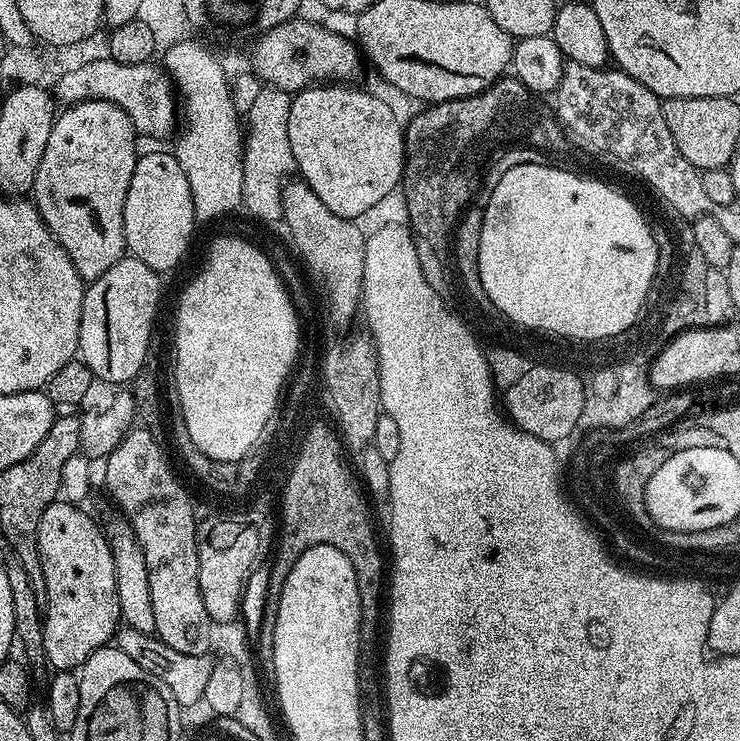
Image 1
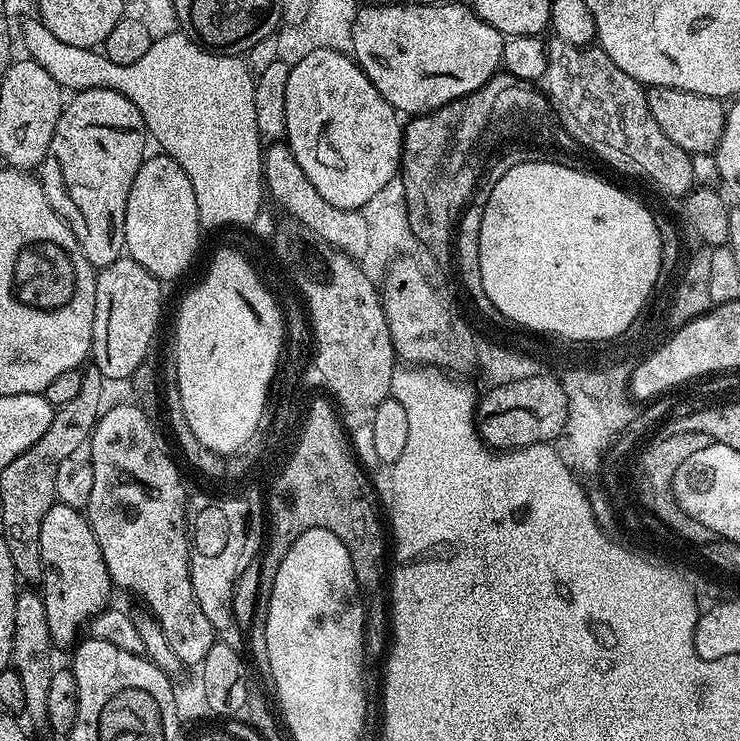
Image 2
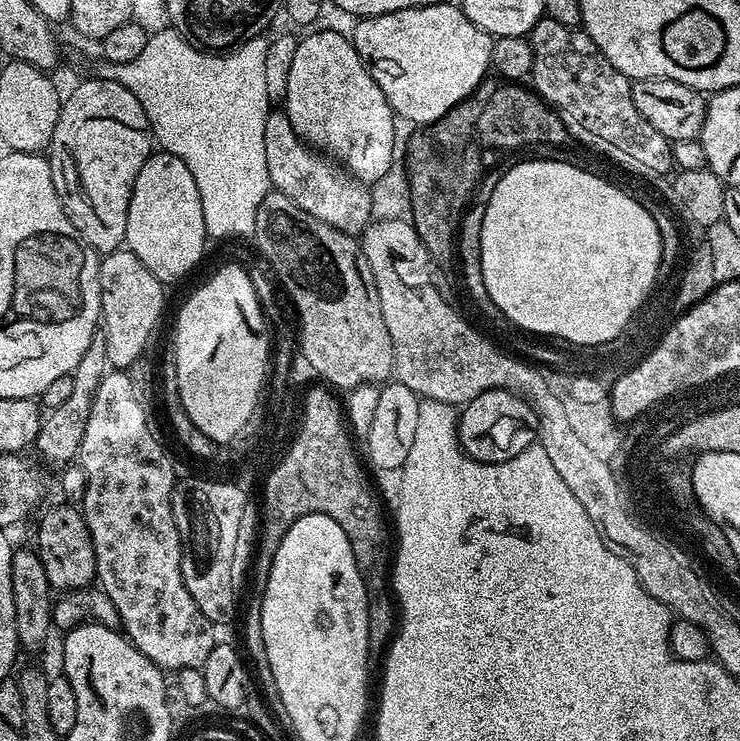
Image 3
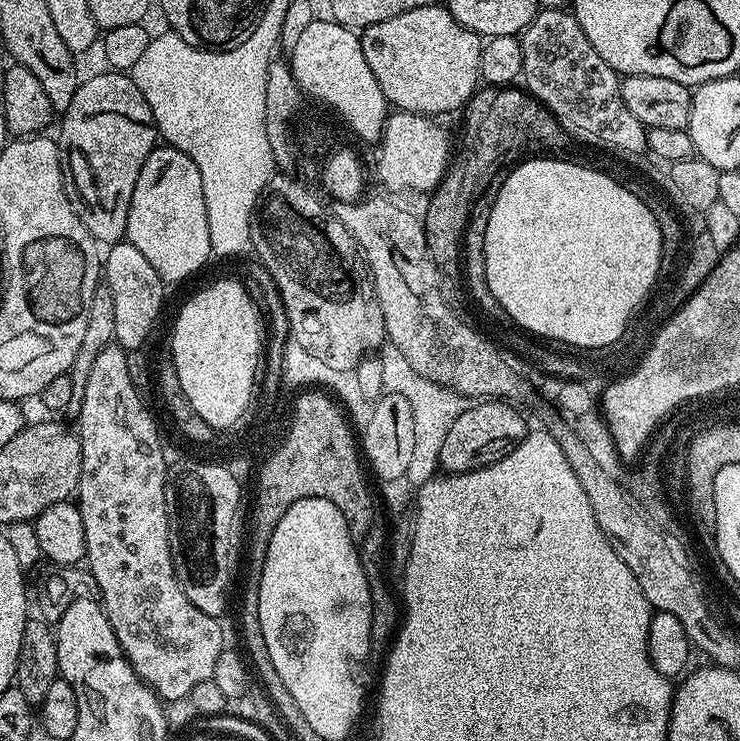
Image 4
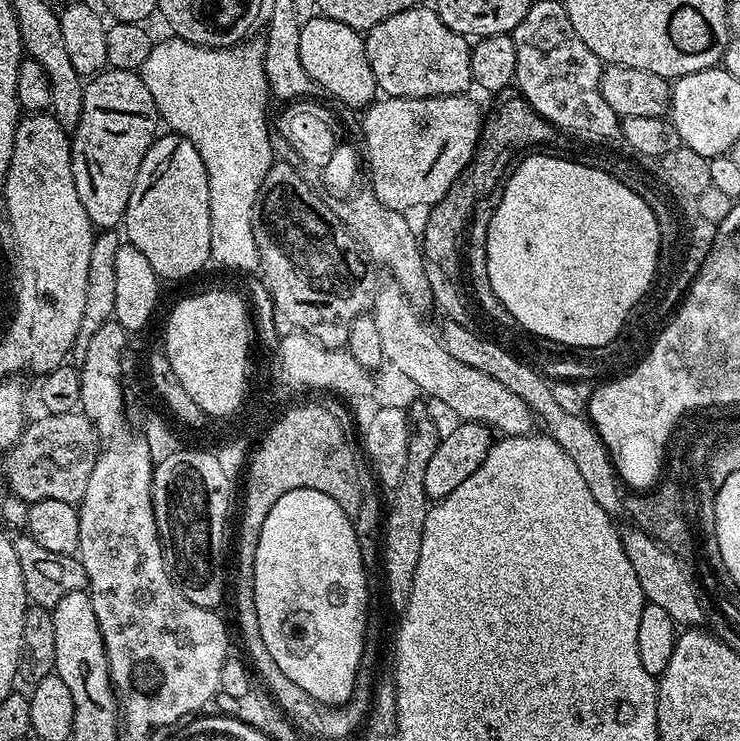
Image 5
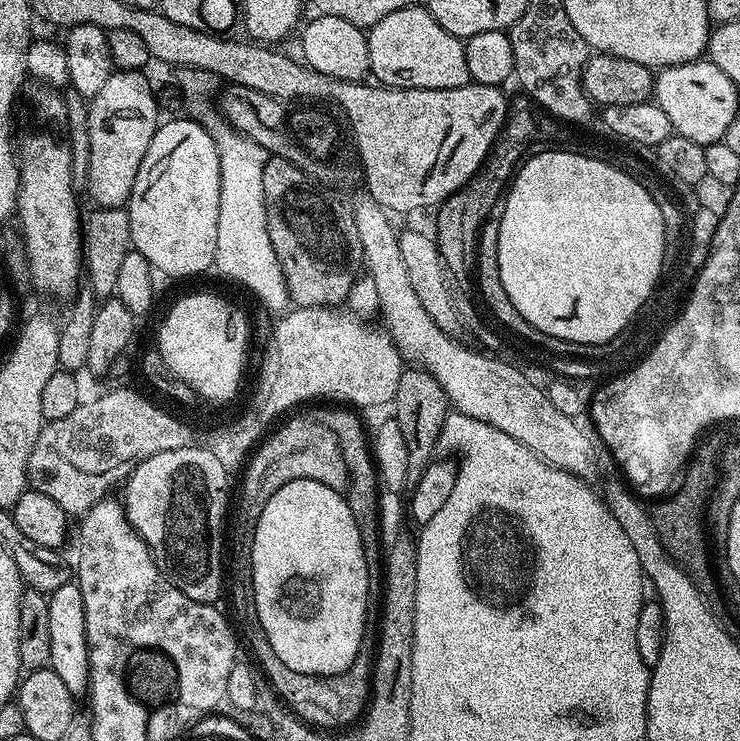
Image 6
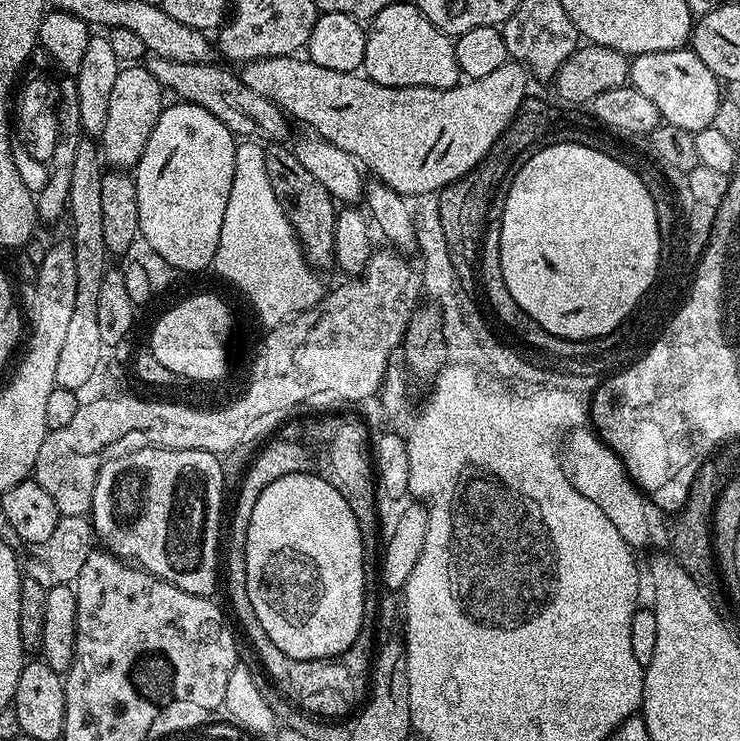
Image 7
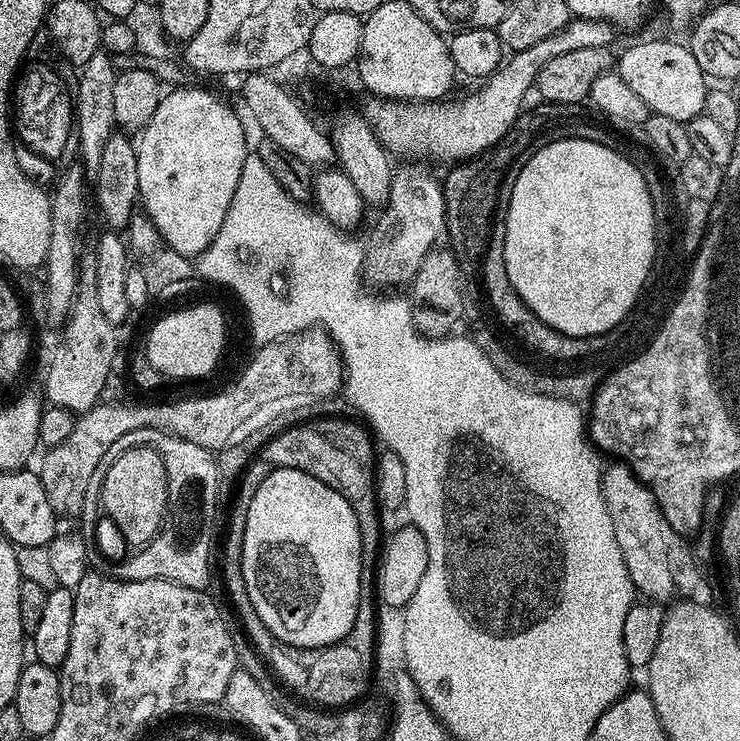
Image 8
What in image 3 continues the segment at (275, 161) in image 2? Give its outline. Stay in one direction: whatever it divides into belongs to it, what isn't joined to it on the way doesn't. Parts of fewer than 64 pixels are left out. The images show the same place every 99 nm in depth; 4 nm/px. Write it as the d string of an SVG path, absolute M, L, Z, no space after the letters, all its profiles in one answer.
M269 111L263 141L268 181L275 191L285 194L286 198L290 198L306 213L314 215L314 218L326 222L327 225L334 226L335 229L342 230L348 236L361 235L371 224L371 187L353 176L343 165L312 151L290 125L286 112Z

